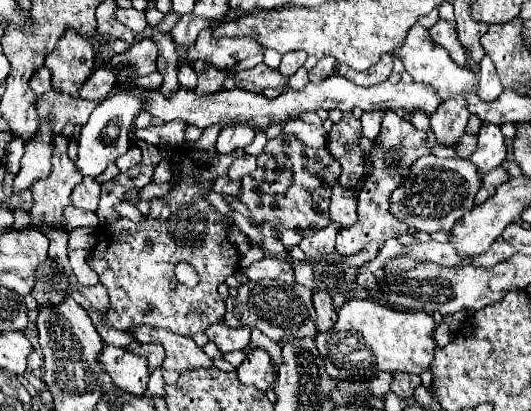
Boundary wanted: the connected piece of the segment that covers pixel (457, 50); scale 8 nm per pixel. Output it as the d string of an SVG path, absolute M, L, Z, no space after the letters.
M441 19L437 25L433 25L433 27L429 29L429 35L431 35L433 43L441 45L459 67L465 67L467 53L463 53L463 45L459 43L457 31L455 31L455 27L453 27L451 23L447 23L447 21Z

